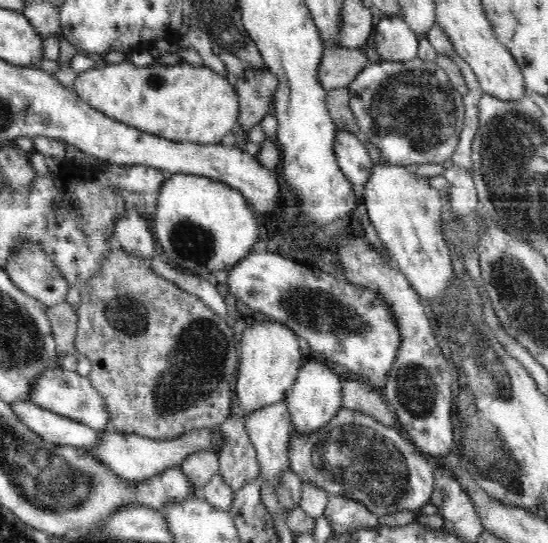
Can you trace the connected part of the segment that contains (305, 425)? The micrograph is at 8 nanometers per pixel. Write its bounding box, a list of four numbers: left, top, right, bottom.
[285,361,343,434]

